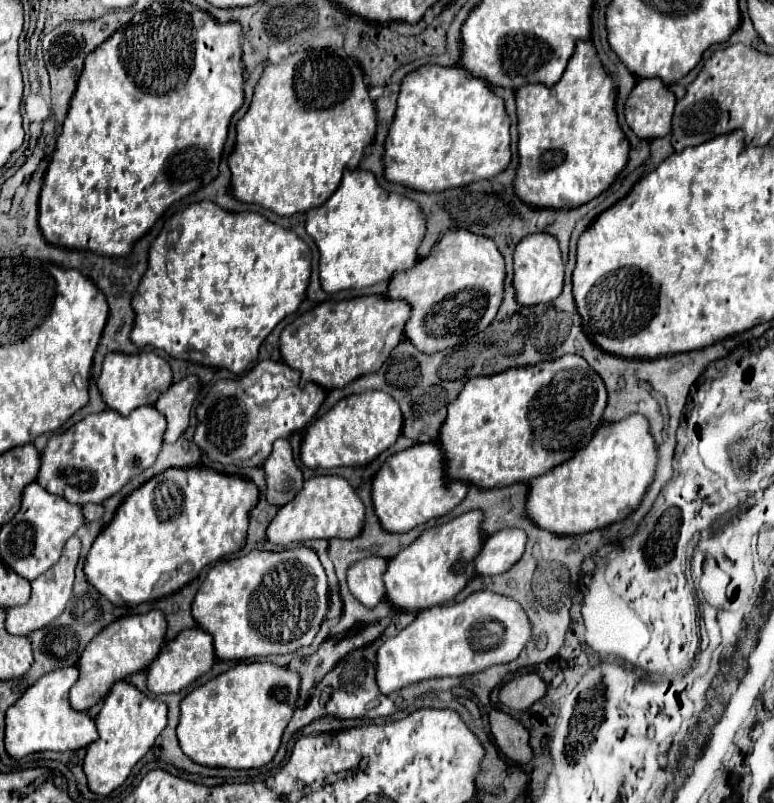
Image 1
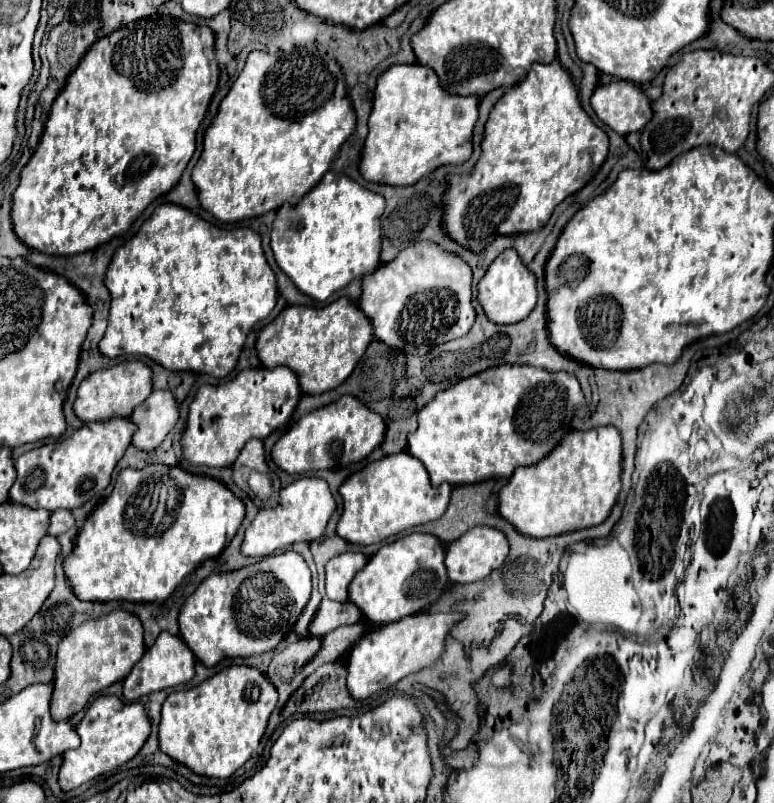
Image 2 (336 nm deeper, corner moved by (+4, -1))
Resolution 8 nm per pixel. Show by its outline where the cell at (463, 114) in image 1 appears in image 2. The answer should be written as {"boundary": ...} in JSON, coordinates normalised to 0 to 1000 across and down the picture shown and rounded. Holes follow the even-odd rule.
{"boundary":[[[532,78],[532,81],[506,81],[491,96],[483,111],[481,141],[478,141],[478,166],[468,183],[465,215],[473,225],[499,228],[499,230],[532,230],[550,220],[568,205],[597,203],[610,193],[610,158],[618,148],[618,123],[615,121],[584,121],[568,111],[566,96],[558,86]]]}

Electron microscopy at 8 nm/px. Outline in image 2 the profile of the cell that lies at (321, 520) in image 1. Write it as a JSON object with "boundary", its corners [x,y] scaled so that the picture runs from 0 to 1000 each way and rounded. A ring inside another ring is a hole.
{"boundary":[[[390,594],[362,611],[362,626],[349,634],[336,634],[326,654],[318,659],[313,674],[313,691],[318,694],[346,694],[377,676],[406,674],[416,669],[426,641],[434,634],[434,624],[424,609],[424,601],[411,594]]]}

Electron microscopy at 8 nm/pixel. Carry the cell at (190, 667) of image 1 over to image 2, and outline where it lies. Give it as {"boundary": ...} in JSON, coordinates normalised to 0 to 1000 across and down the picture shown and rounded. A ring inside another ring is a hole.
{"boundary":[[[209,786],[204,791],[202,801],[194,808],[189,808],[186,818],[171,831],[171,836],[160,846],[158,863],[165,873],[178,873],[181,868],[186,868],[191,863],[243,851],[248,843],[251,843],[251,816],[248,816],[248,811],[238,803],[238,798],[230,791],[220,791],[220,788]]]}

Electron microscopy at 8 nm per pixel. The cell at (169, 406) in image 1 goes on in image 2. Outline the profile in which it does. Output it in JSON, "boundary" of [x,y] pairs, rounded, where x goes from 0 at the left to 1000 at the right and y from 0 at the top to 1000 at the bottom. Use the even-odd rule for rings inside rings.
{"boundary":[[[196,487],[186,504],[173,509],[168,524],[178,532],[171,554],[199,562],[230,524],[230,502],[220,487]]]}

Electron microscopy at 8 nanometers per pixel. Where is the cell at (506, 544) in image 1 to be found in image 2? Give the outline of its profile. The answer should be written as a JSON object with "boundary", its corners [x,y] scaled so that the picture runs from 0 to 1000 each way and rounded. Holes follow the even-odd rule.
{"boundary":[[[612,656],[584,674],[576,684],[576,709],[584,726],[612,726],[625,721],[633,711],[651,704],[656,691],[656,674],[651,664],[636,656]]]}

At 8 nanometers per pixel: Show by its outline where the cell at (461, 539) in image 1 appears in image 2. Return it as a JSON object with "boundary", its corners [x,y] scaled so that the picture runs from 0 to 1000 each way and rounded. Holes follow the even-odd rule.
{"boundary":[[[532,664],[496,679],[475,696],[470,709],[450,729],[450,746],[481,778],[501,778],[519,768],[550,761],[579,729],[574,676],[553,664]]]}

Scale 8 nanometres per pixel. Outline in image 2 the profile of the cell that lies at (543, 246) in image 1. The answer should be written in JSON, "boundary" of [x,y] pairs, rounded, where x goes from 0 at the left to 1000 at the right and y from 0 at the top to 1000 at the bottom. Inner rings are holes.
{"boundary":[[[654,310],[628,337],[623,350],[618,352],[618,377],[623,380],[628,395],[641,405],[659,405],[682,395],[687,382],[693,380],[695,362],[693,362],[693,345],[680,330],[672,325],[664,310]]]}

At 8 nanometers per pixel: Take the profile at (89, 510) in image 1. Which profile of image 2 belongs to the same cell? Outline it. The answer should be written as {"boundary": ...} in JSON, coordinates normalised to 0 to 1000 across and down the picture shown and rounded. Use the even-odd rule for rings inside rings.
{"boundary":[[[78,634],[78,636],[72,636],[72,639],[67,639],[67,641],[65,641],[62,666],[70,666],[70,669],[75,669],[75,666],[85,664],[85,661],[88,661],[93,654],[96,654],[93,639],[90,639],[90,636],[83,636],[83,634]]]}

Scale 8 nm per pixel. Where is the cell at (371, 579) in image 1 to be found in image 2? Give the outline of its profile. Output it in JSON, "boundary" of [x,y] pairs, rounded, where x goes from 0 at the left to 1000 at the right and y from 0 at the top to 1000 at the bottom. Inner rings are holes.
{"boundary":[[[442,689],[421,701],[421,741],[429,748],[450,748],[450,729],[468,709],[473,694],[468,689]]]}

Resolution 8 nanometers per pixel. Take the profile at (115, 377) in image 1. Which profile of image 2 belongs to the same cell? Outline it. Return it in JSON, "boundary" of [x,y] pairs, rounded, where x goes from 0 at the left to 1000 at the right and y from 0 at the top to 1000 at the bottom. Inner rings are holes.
{"boundary":[[[183,450],[152,452],[140,460],[129,460],[114,467],[101,482],[101,494],[96,499],[96,517],[106,527],[116,524],[140,524],[145,519],[168,519],[168,514],[189,499],[196,489],[196,462]]]}

